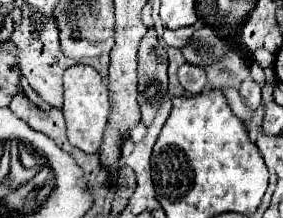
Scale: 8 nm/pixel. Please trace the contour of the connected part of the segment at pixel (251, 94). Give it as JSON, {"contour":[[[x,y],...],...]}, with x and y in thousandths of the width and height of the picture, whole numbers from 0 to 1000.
{"contour":[[[880,349],[859,367],[852,404],[845,404],[845,431],[866,450],[866,468],[901,505],[915,477],[922,477],[922,394]]]}

